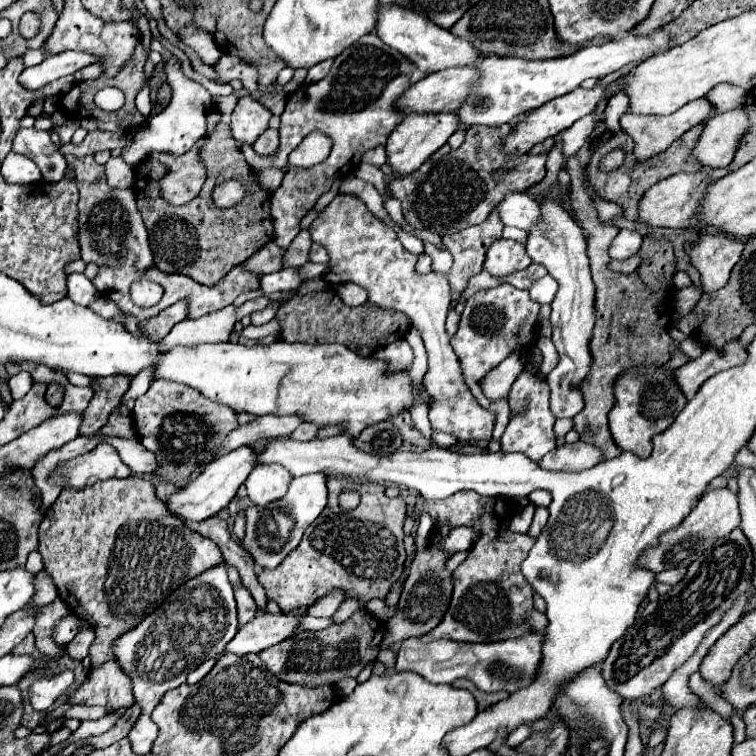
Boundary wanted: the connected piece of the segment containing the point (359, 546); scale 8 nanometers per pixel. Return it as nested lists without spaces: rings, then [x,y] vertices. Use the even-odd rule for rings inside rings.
[[[329,479],[327,489],[329,501],[323,513],[307,527],[299,547],[293,549],[277,569],[259,573],[259,583],[263,585],[267,597],[277,601],[283,611],[309,607],[331,589],[343,589],[349,597],[357,597],[363,603],[373,597],[383,599],[389,587],[401,575],[405,561],[405,501],[401,497],[385,497],[385,487],[379,483]],[[343,491],[357,491],[361,495],[359,507],[343,511],[337,501]]]

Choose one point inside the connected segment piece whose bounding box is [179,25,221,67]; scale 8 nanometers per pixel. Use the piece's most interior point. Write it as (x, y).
(204, 46)

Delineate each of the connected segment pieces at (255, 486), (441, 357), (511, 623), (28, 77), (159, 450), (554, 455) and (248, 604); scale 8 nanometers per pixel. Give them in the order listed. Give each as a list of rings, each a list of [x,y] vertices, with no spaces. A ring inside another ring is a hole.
[[[257,465],[245,481],[247,495],[255,505],[269,505],[285,497],[291,479],[291,473],[281,465]]]
[[[339,193],[311,223],[309,231],[313,241],[321,243],[329,253],[329,269],[323,275],[327,283],[357,283],[369,293],[369,303],[405,313],[419,329],[429,355],[429,369],[423,377],[423,387],[431,397],[429,419],[433,431],[451,433],[459,441],[489,441],[495,417],[475,401],[469,387],[465,385],[461,363],[457,361],[457,355],[453,353],[449,335],[445,331],[445,317],[451,303],[451,289],[447,277],[437,271],[431,271],[429,275],[417,273],[417,255],[409,253],[397,239],[397,233],[383,221],[379,221],[355,195]]]
[[[457,491],[441,501],[425,501],[417,495],[411,509],[415,519],[427,513],[435,527],[471,527],[477,533],[467,559],[453,571],[453,597],[443,621],[421,639],[435,641],[447,637],[453,641],[493,643],[517,639],[529,633],[525,613],[533,611],[533,589],[521,575],[519,565],[527,557],[535,539],[509,529],[513,517],[511,501],[503,497],[483,497],[473,491]]]
[[[65,51],[59,55],[45,57],[45,61],[41,61],[35,67],[25,67],[19,75],[19,83],[29,91],[37,91],[47,83],[65,75],[73,75],[77,69],[91,63],[97,63],[97,57],[87,53],[77,53],[77,51]]]
[[[161,379],[151,381],[149,391],[145,395],[141,395],[139,399],[135,399],[133,423],[135,423],[137,437],[139,437],[141,445],[145,449],[149,449],[151,453],[155,453],[155,457],[157,457],[157,471],[153,475],[157,475],[163,481],[177,483],[177,485],[183,485],[191,477],[199,475],[217,457],[219,443],[225,441],[227,433],[231,433],[233,429],[239,427],[237,415],[229,407],[219,405],[219,403],[203,397],[197,389],[193,389],[189,385],[173,383],[173,381],[161,381]]]
[[[583,441],[565,443],[545,455],[539,465],[549,471],[583,471],[601,461],[601,449],[597,445],[585,445]]]
[[[235,585],[233,589],[235,589],[235,601],[237,601],[239,629],[241,629],[241,625],[245,625],[247,621],[251,621],[255,617],[255,601],[253,601],[251,593],[243,585]]]

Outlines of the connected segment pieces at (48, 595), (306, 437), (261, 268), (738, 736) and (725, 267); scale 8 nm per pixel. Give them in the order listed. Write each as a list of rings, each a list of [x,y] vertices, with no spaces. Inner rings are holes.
[[[39,573],[37,577],[37,589],[35,589],[35,595],[33,595],[33,601],[29,601],[29,605],[49,605],[53,599],[57,597],[57,589],[53,585],[53,581],[49,579],[47,573]]]
[[[303,423],[303,425],[299,425],[299,427],[291,433],[291,439],[295,439],[295,441],[311,441],[311,439],[317,437],[317,433],[319,433],[321,429],[323,429],[321,425]]]
[[[271,241],[263,249],[259,249],[253,257],[249,257],[249,261],[245,261],[245,267],[259,275],[273,273],[283,269],[283,255],[285,255],[285,249],[277,247],[277,243]]]
[[[733,713],[733,715],[731,715],[731,725],[733,725],[733,737],[735,737],[735,743],[745,741],[745,739],[747,739],[745,723],[743,723],[743,719],[741,719],[737,713]]]
[[[699,233],[697,241],[685,249],[691,265],[699,271],[707,293],[717,291],[727,283],[733,265],[743,253],[743,245],[743,241],[737,241],[727,233]]]

